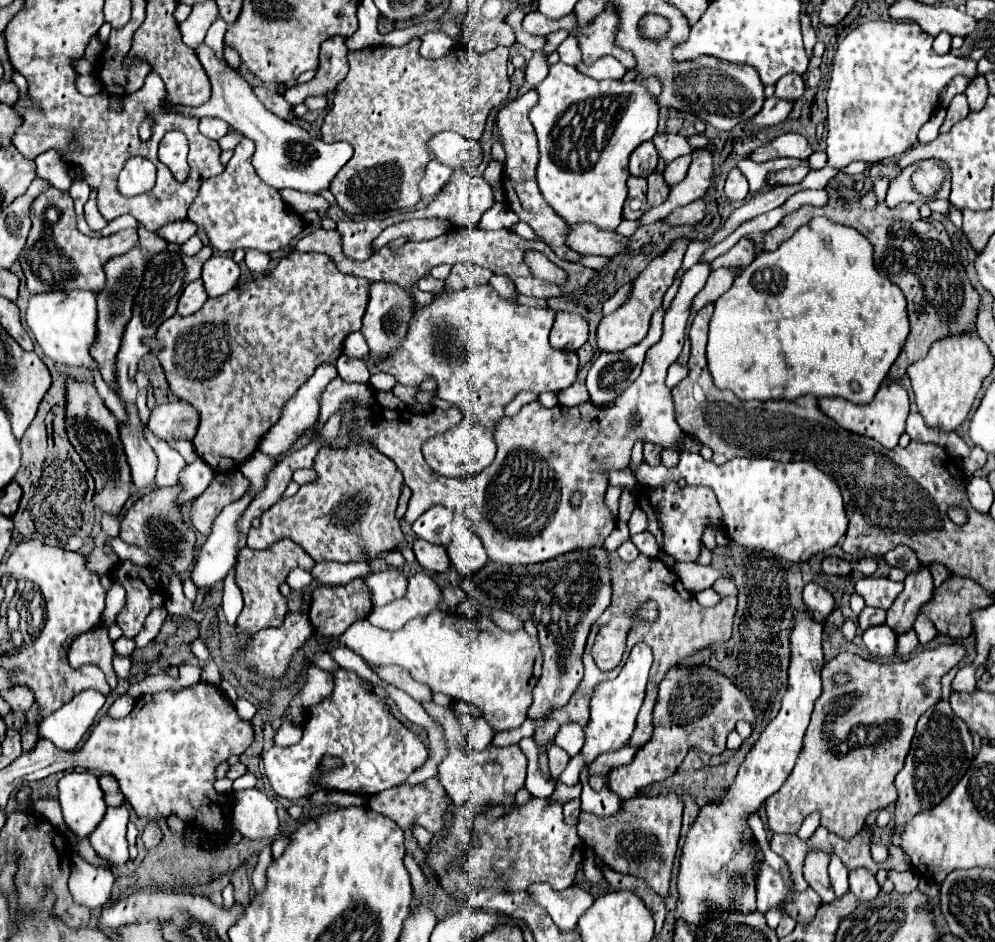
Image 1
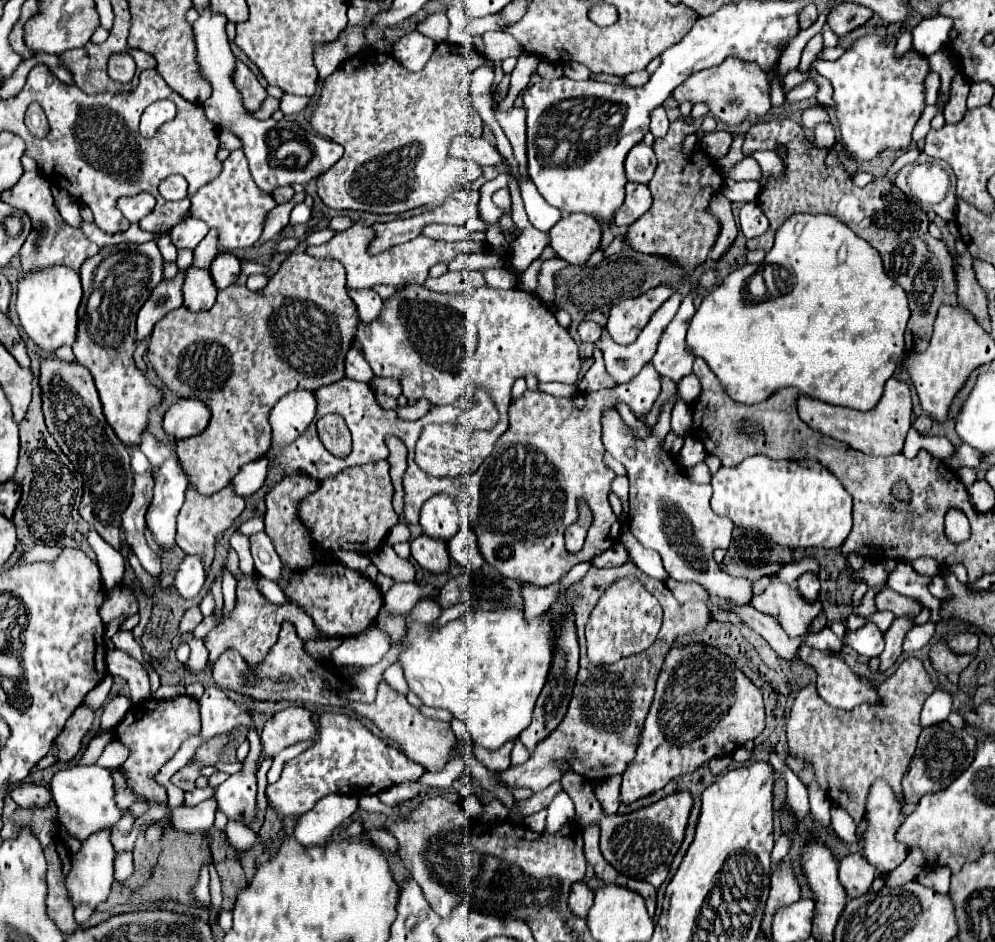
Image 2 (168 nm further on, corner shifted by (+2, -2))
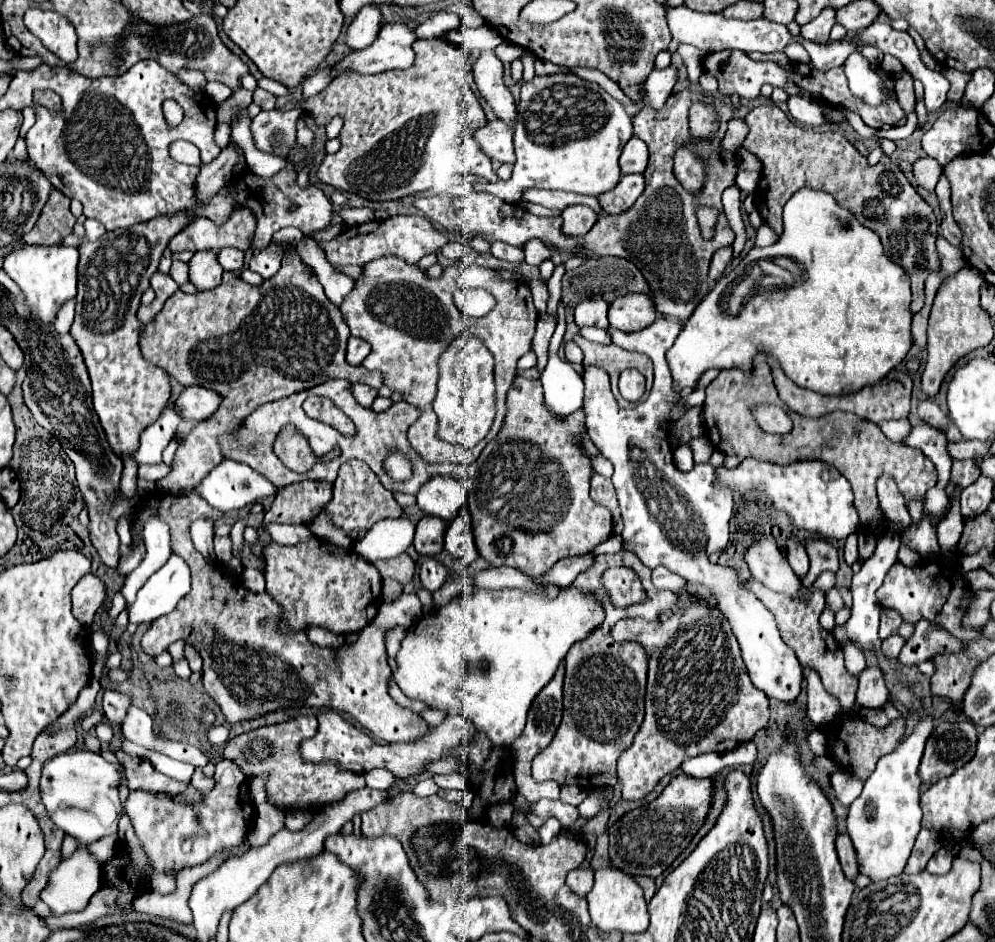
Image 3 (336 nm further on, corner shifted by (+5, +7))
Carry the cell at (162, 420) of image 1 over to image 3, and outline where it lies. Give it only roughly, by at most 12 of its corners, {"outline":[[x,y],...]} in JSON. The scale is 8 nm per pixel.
{"outline":[[188,387],[176,409],[186,421],[216,413],[222,397],[206,387]]}

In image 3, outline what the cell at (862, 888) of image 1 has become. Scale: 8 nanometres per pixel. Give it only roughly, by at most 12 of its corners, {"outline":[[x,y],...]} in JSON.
{"outline":[[846,833],[836,837],[844,875],[852,881],[858,875],[854,847]]}

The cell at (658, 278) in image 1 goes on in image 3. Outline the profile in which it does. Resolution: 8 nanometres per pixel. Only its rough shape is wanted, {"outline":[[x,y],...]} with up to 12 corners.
{"outline":[[624,295],[610,305],[614,329],[640,331],[656,319],[652,299]]}

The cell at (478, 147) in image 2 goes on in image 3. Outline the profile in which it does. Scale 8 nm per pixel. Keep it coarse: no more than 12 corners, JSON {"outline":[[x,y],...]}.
{"outline":[[502,119],[474,133],[498,163],[514,163],[514,129]]}

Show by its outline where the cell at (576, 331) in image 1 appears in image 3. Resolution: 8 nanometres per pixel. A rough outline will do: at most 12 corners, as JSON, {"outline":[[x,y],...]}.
{"outline":[[582,301],[576,307],[576,325],[608,327],[608,303]]}

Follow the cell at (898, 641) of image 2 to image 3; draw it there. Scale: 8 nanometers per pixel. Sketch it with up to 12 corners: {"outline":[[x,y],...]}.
{"outline":[[878,667],[858,677],[856,705],[882,709],[888,687]]}

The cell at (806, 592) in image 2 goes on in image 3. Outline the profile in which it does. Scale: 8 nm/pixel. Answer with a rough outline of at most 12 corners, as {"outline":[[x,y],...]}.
{"outline":[[786,539],[786,559],[798,577],[808,573],[810,561],[804,541]]}

